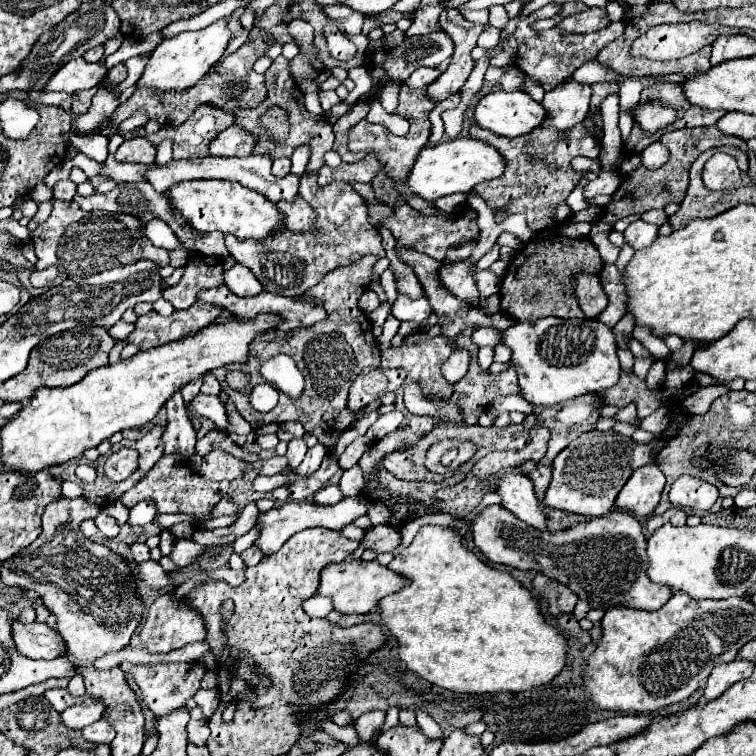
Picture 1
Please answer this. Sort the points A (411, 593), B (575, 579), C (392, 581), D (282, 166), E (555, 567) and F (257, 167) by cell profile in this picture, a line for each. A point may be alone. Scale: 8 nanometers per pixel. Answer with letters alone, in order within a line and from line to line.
A
B E
C
D
F

